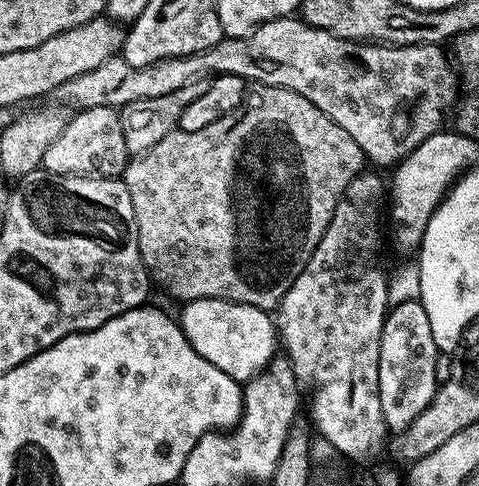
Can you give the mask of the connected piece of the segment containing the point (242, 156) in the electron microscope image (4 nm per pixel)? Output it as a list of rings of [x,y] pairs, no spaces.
[[[257,84],[248,87],[242,102],[232,112],[225,114],[225,118],[217,118],[217,122],[212,122],[202,130],[172,130],[163,135],[157,146],[142,152],[140,156],[128,159],[121,179],[133,202],[141,258],[147,268],[148,277],[154,283],[156,280],[169,295],[176,296],[179,302],[213,298],[274,310],[278,308],[285,290],[293,286],[297,274],[301,274],[305,262],[309,262],[313,250],[317,250],[317,242],[321,242],[321,234],[325,234],[325,226],[329,226],[341,194],[345,194],[349,182],[353,182],[353,178],[364,171],[364,168],[365,157],[357,142],[353,142],[353,138],[349,138],[349,134],[345,134],[345,130],[341,130],[341,126],[333,122],[333,118],[317,110],[317,106],[309,102],[309,98],[301,98],[301,94],[293,94],[293,90]]]

